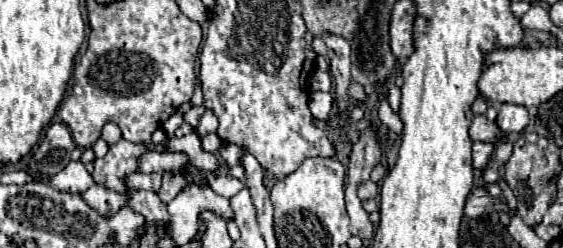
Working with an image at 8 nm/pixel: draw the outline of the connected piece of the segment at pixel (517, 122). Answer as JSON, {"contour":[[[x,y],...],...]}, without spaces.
{"contour":[[[502,103],[498,105],[498,117],[496,117],[498,127],[508,133],[508,135],[518,135],[526,129],[528,125],[528,109],[520,105],[510,105]]]}

